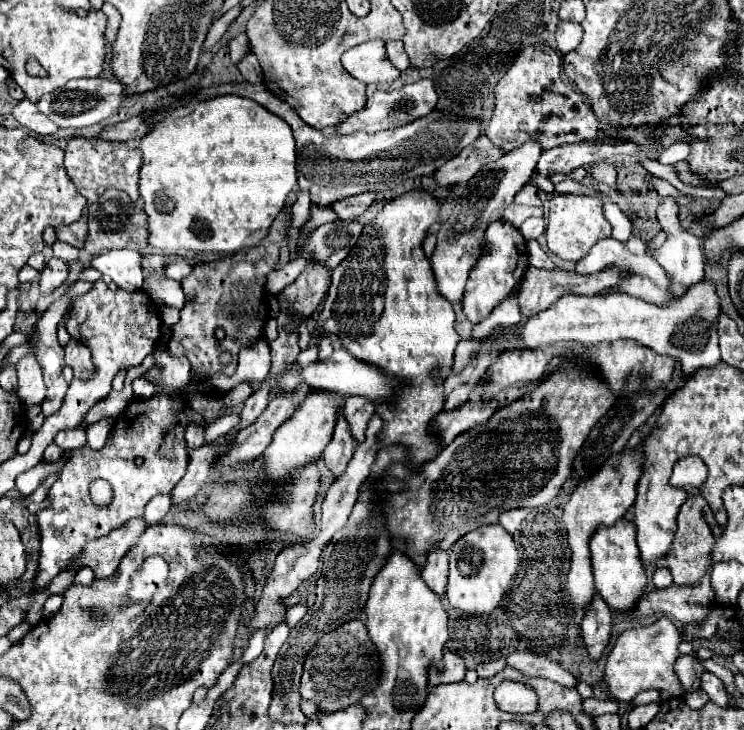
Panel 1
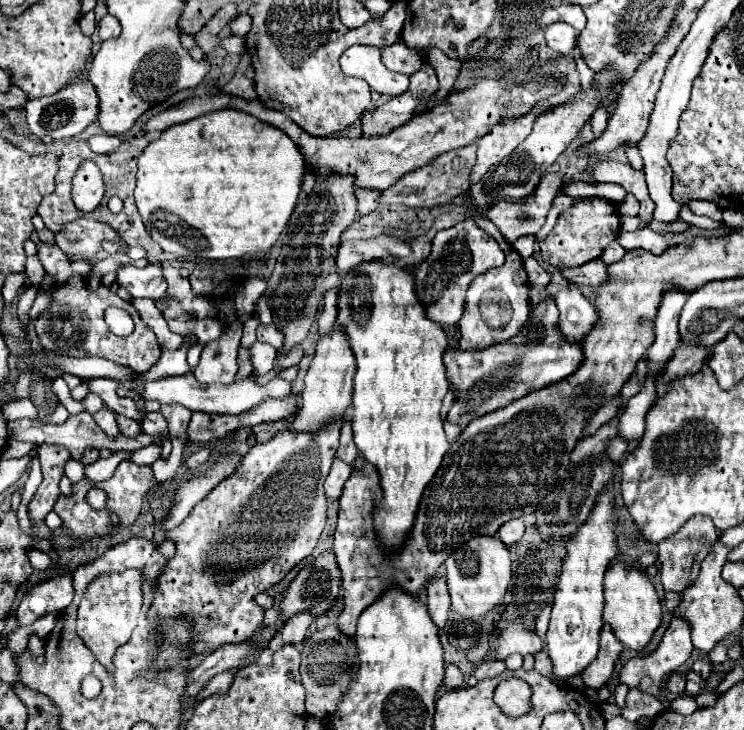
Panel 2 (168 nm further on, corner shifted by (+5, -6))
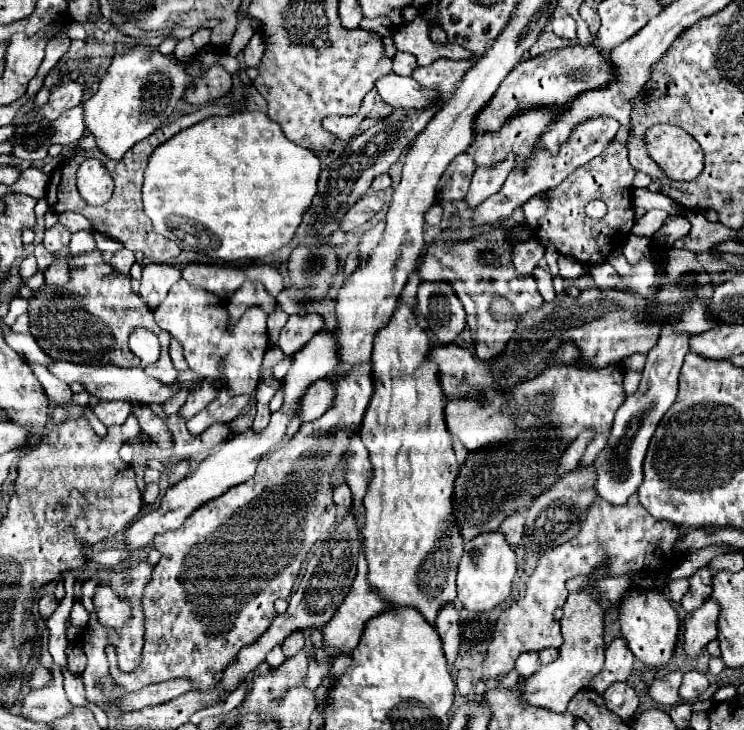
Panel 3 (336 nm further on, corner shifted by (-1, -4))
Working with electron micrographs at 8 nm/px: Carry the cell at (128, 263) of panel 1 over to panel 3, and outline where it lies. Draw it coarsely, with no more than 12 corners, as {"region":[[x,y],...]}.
{"region":[[148,264],[142,270],[142,292],[156,308],[170,286],[180,280],[172,264]]}

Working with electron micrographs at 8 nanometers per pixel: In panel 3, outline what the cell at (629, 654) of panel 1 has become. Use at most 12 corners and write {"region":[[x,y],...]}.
{"region":[[710,598],[684,618],[684,652],[700,656],[716,638]]}

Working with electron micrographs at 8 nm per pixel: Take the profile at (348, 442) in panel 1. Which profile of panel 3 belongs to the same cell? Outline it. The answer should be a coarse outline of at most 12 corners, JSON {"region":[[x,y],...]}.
{"region":[[346,482],[334,486],[334,504],[350,508],[352,492]]}

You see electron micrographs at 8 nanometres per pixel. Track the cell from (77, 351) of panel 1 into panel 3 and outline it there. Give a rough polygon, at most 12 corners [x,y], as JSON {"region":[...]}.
{"region":[[132,404],[140,428],[158,444],[170,446],[166,420],[148,404]]}

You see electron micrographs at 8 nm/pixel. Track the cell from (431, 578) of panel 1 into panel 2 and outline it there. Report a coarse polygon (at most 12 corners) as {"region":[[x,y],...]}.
{"region":[[444,578],[426,586],[426,608],[438,628],[444,628],[450,612]]}

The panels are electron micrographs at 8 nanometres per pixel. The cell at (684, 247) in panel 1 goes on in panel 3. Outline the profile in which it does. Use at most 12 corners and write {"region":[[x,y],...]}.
{"region":[[662,326],[642,382],[594,460],[598,496],[624,504],[676,400],[688,334]]}

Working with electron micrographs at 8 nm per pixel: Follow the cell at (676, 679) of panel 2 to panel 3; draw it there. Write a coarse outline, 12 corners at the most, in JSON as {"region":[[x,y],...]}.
{"region":[[680,670],[656,678],[650,696],[658,704],[680,702]]}

